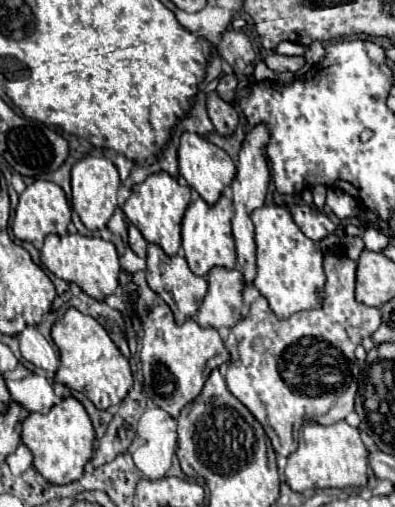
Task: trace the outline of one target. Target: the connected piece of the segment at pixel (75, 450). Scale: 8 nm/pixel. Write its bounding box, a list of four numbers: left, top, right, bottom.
[21,397,95,485]

